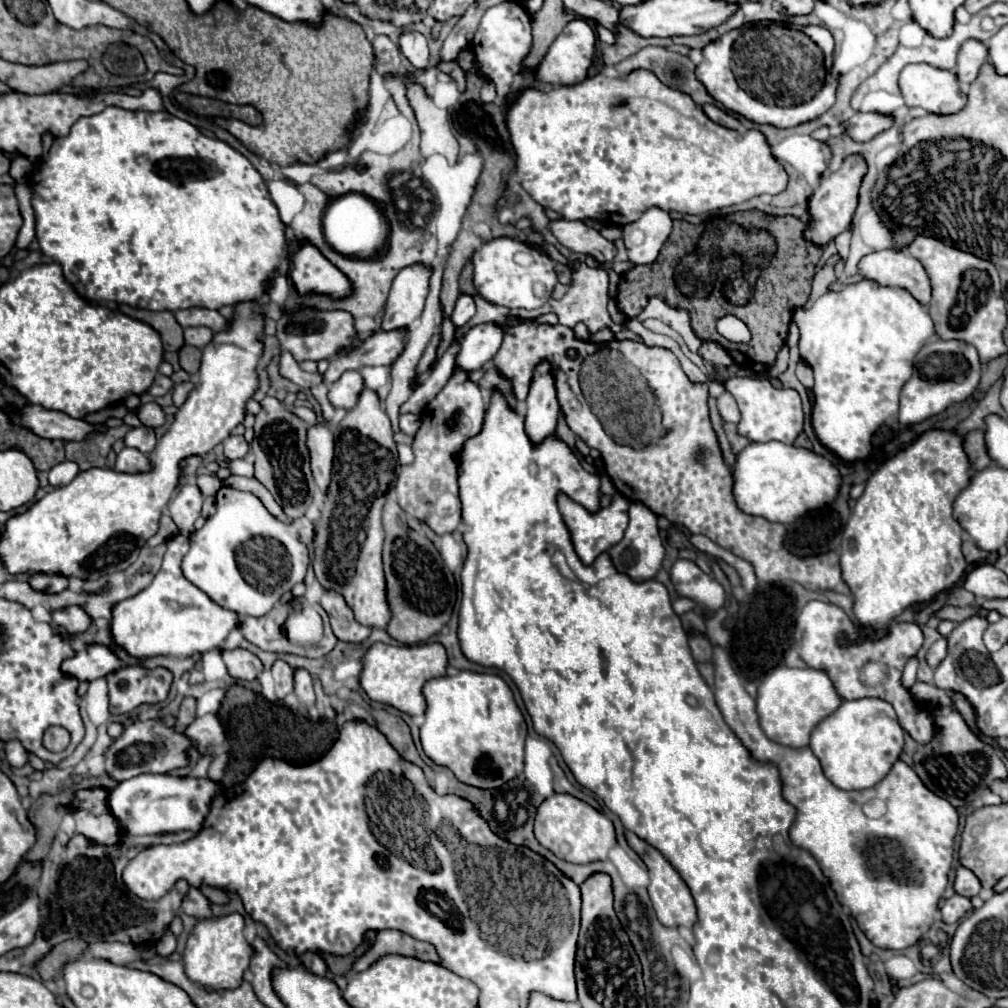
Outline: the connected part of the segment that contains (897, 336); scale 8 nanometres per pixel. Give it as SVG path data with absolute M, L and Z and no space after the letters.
M860 280L840 292L828 292L818 298L810 310L798 310L796 322L800 328L800 356L814 370L814 408L812 428L818 440L844 462L866 458L872 450L872 434L892 416L898 414L898 396L902 384L914 372L914 356L922 344L932 338L934 322L926 306L918 304L906 288L886 288L874 280Z

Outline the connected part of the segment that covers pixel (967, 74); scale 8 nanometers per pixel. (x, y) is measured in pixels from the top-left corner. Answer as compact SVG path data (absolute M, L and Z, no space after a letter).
M966 40L958 52L958 66L956 74L962 84L970 84L976 80L982 64L988 60L986 44L980 40Z

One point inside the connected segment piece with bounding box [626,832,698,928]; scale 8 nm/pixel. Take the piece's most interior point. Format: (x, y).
(672, 900)

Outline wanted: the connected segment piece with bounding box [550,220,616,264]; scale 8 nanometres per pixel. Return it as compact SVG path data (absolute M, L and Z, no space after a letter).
M554 220L550 222L554 236L572 252L588 254L598 264L610 264L616 258L616 244L610 244L598 230L588 228L584 222L570 220Z

